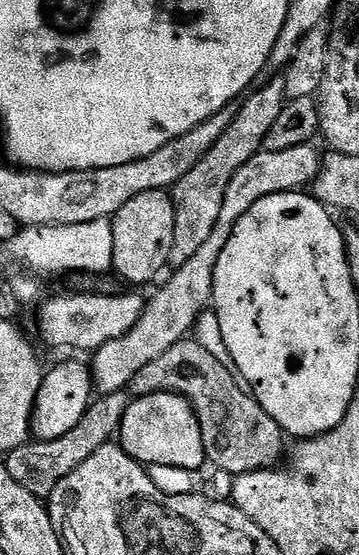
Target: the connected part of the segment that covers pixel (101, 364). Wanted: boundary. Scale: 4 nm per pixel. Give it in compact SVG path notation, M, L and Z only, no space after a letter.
M301 144L286 148L282 152L274 152L273 154L265 153L263 157L255 163L254 169L251 171L250 180L246 181L242 189L236 196L228 196L228 202L223 202L221 213L208 234L205 243L195 247L190 253L190 258L173 274L172 278L149 300L145 303L144 314L141 316L137 326L124 337L115 339L105 344L105 346L93 353L93 362L90 362L90 369L93 374L95 389L104 396L114 396L121 393L120 390L127 389L135 376L138 365L148 365L154 360L163 358L169 352L170 348L177 344L180 340L185 339L191 332L189 332L199 320L202 312L213 303L213 272L216 269L217 262L220 259L221 253L226 248L226 244L235 234L239 223L238 220L251 208L252 205L263 203L264 199L270 197L272 194L291 194L293 192L300 192L309 184L312 184L317 175L321 171L322 154L321 151L316 151L311 144Z

